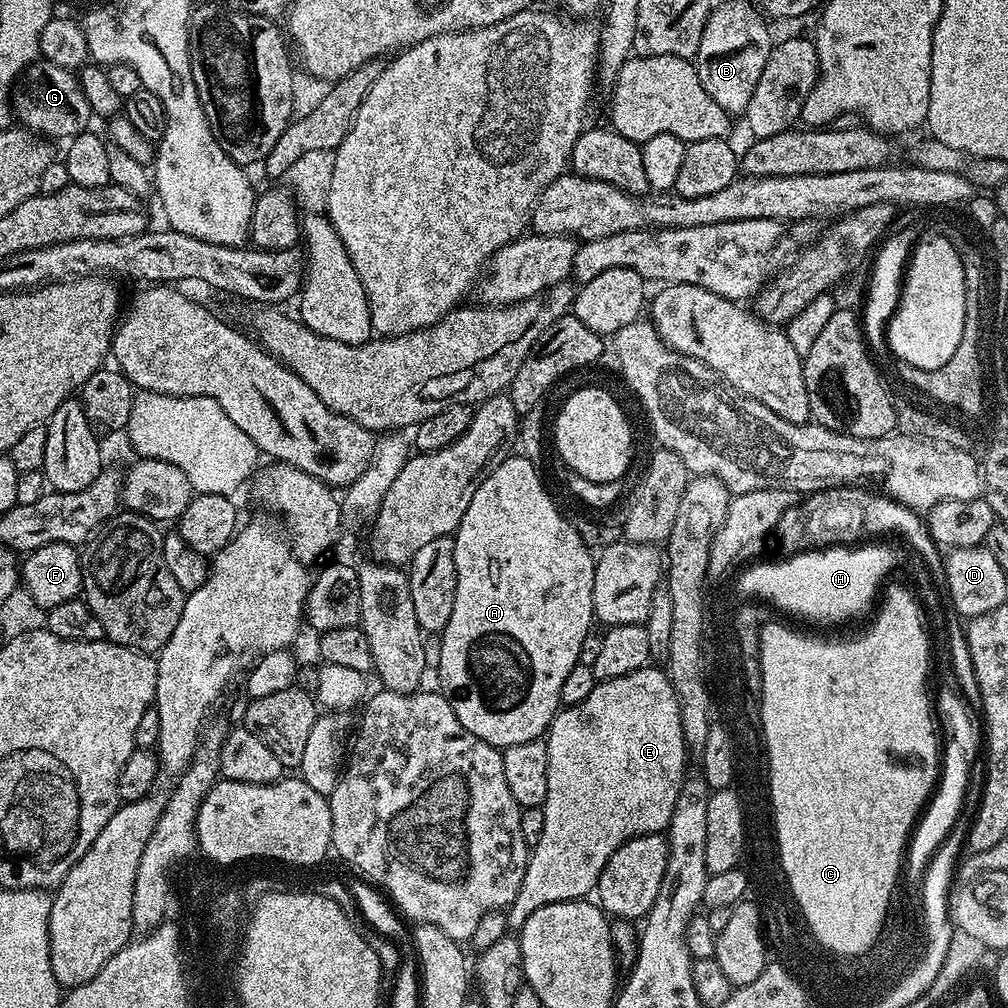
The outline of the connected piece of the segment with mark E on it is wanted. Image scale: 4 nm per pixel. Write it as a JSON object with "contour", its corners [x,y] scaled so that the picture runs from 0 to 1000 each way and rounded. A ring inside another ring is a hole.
{"contour":[[[647,662],[617,669],[617,673],[594,676],[581,696],[557,701],[548,713],[542,727],[544,775],[538,799],[542,819],[538,819],[538,831],[527,838],[524,862],[520,864],[512,894],[502,902],[505,922],[517,921],[522,911],[538,899],[580,892],[590,882],[601,855],[605,855],[605,847],[613,839],[631,829],[655,827],[662,822],[665,808],[669,808],[669,796],[673,796],[675,781],[681,773],[681,739],[675,692],[662,666],[654,667]]]}

